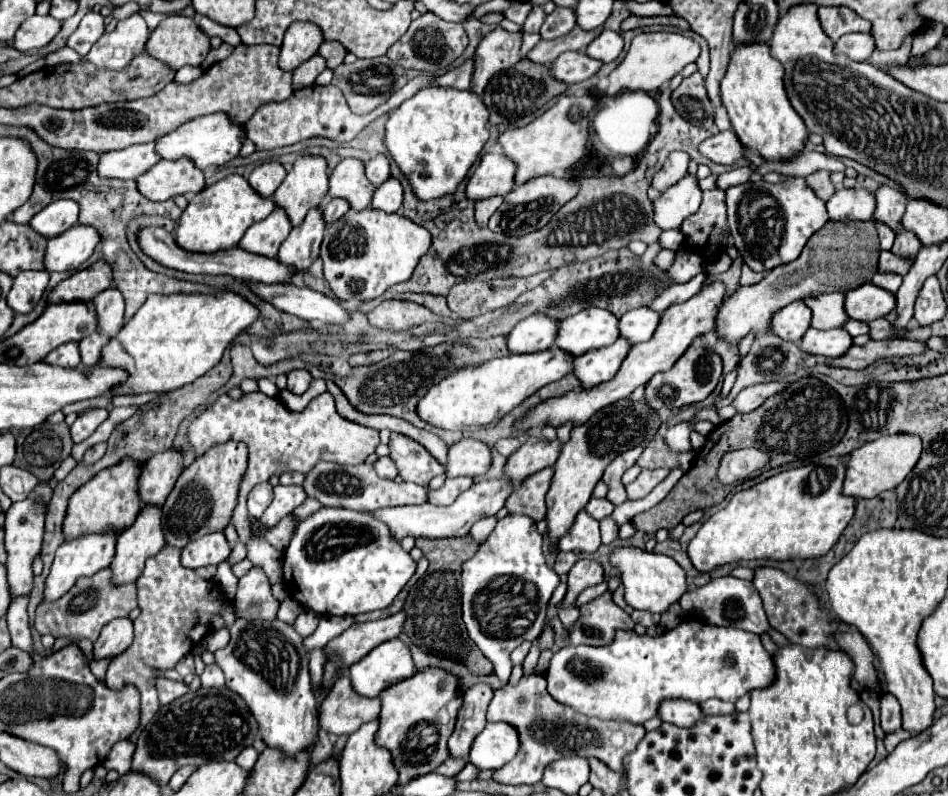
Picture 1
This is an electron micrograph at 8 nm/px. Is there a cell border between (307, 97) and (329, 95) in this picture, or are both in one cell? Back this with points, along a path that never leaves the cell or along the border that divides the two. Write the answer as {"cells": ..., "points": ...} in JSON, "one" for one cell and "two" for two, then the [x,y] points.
{"cells":"one","points":[[316,94],[322,89]]}

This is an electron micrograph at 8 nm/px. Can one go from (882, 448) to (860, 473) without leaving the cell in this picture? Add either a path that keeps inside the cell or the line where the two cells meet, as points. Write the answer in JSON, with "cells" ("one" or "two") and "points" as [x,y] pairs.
{"cells":"one","points":[[877,465]]}

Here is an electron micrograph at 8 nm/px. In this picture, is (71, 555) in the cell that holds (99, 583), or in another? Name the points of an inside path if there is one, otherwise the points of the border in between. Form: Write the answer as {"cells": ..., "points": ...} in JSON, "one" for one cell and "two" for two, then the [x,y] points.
{"cells":"two","points":[[43,601],[58,600],[66,592],[73,589],[78,578],[93,576],[100,570],[110,567]]}

